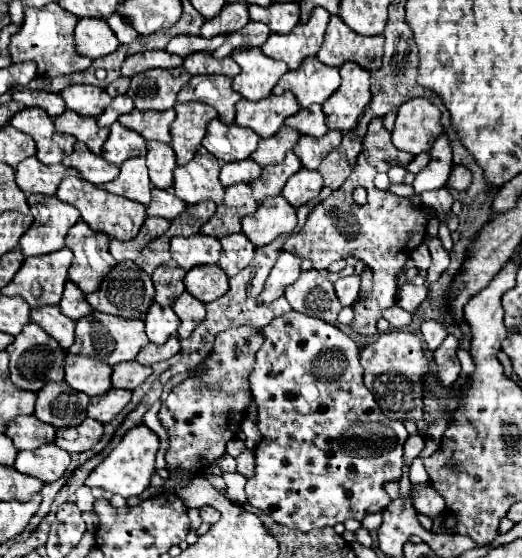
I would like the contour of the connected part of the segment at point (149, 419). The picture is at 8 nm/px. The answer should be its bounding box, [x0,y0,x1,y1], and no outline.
[143,400,169,470]

